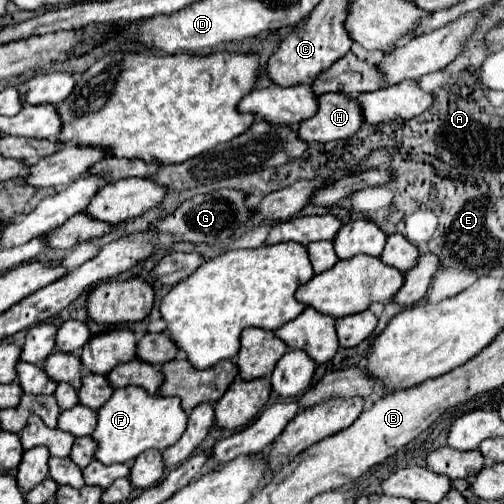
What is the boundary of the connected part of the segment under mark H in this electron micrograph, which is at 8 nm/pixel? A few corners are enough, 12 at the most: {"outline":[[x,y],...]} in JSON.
{"outline":[[323,94],[299,124],[305,142],[351,138],[365,124],[353,96]]}

